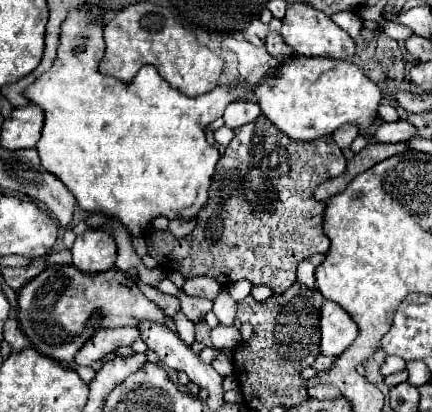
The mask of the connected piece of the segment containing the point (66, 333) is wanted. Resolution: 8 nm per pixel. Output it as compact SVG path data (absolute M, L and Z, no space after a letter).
M49 265L47 271L37 275L35 279L31 279L19 291L19 313L17 313L17 317L19 317L23 333L31 339L33 347L39 353L43 353L43 355L47 355L47 357L51 357L59 363L65 363L65 365L75 363L77 351L99 329L125 327L125 325L139 327L139 323L143 323L143 321L159 323L159 325L169 323L169 317L163 313L163 309L159 309L153 301L149 301L141 293L141 289L137 287L135 279L127 277L123 271L109 269L109 271L101 271L101 273L95 273L95 275L83 275L83 271L79 271L75 265Z

